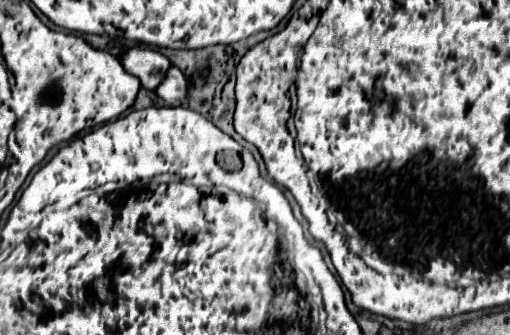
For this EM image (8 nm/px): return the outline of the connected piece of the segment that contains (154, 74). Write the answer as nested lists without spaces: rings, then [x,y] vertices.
[[[132,48],[122,56],[122,66],[130,74],[140,78],[140,84],[144,88],[156,90],[160,80],[164,80],[164,76],[168,74],[168,66],[172,66],[172,64],[166,56],[162,56],[156,50]]]

